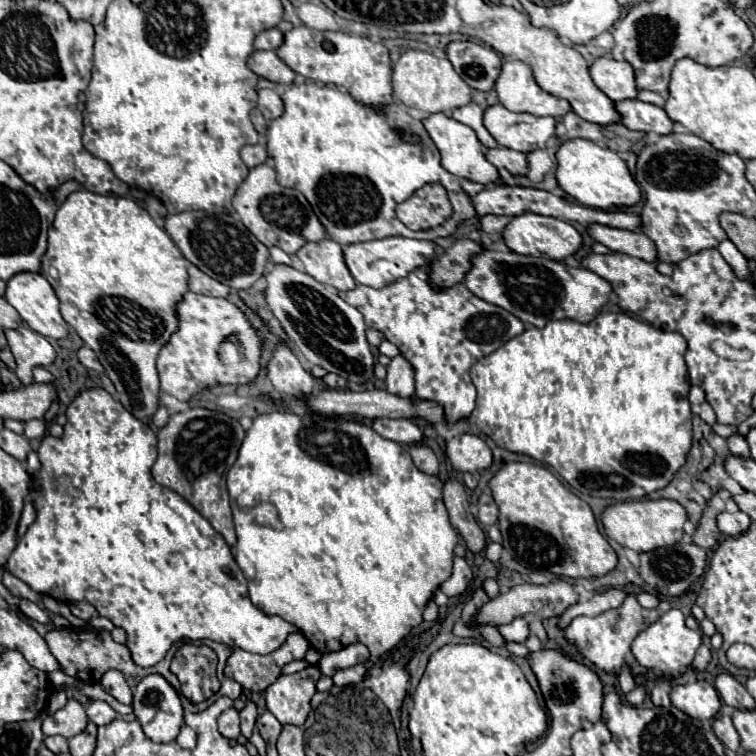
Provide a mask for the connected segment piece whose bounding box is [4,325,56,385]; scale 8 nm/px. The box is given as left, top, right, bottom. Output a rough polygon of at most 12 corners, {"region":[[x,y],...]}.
{"region":[[18,325],[4,331],[16,377],[33,383],[32,369],[56,357],[46,337]]}

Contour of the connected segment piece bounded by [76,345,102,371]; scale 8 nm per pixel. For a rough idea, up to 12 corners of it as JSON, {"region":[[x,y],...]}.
{"region":[[86,345],[76,355],[84,367],[102,371],[94,351]]}

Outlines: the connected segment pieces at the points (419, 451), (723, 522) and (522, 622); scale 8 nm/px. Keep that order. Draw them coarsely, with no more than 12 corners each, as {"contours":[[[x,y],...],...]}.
{"contours":[[[410,445],[414,465],[428,475],[438,475],[438,459],[430,447]],[[724,511],[716,525],[734,537],[748,529],[750,517],[742,511]],[[516,617],[508,625],[498,625],[506,641],[524,643],[530,635],[528,621]]]}

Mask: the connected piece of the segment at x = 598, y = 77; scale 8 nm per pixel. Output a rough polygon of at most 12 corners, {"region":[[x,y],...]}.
{"region":[[598,57],[594,83],[612,99],[636,99],[634,69],[626,61]]}

